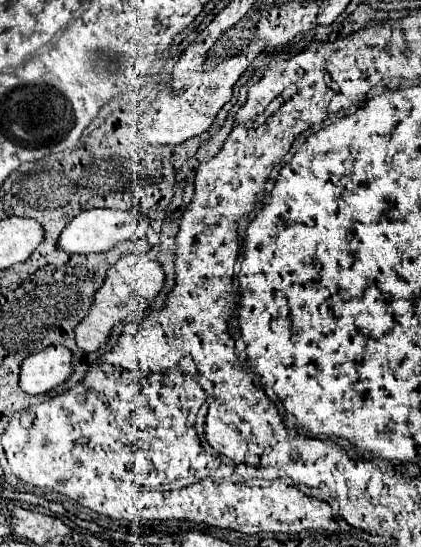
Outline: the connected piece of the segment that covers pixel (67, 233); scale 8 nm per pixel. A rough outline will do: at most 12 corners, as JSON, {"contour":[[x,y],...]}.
{"contour":[[86,209],[60,233],[58,249],[100,253],[144,237],[148,219]]}

